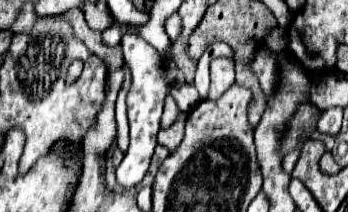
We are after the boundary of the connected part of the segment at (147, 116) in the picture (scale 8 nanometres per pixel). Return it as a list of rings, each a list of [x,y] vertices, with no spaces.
[[[124,34],[122,36],[122,52],[124,52],[124,62],[130,66],[132,70],[132,86],[128,92],[128,122],[130,122],[130,148],[124,154],[122,164],[116,168],[116,182],[122,188],[134,188],[144,174],[148,172],[150,166],[150,158],[156,146],[156,134],[160,130],[160,116],[162,116],[162,106],[164,106],[164,98],[168,94],[170,84],[166,82],[164,74],[162,74],[162,62],[158,58],[158,52],[146,42],[142,40],[138,34]]]

